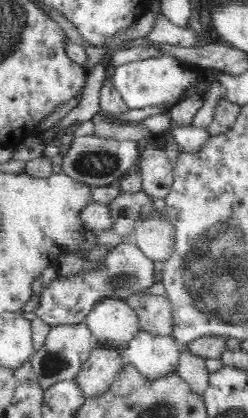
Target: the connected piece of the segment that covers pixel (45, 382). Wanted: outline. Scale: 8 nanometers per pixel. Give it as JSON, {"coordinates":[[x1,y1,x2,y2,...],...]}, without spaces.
{"coordinates":[[85,321,79,323,55,323,50,325,49,333,45,337,45,343,35,349,31,357,31,368,38,375,42,387,49,387,63,379,75,379,83,368,87,357,95,343,95,336]]}

